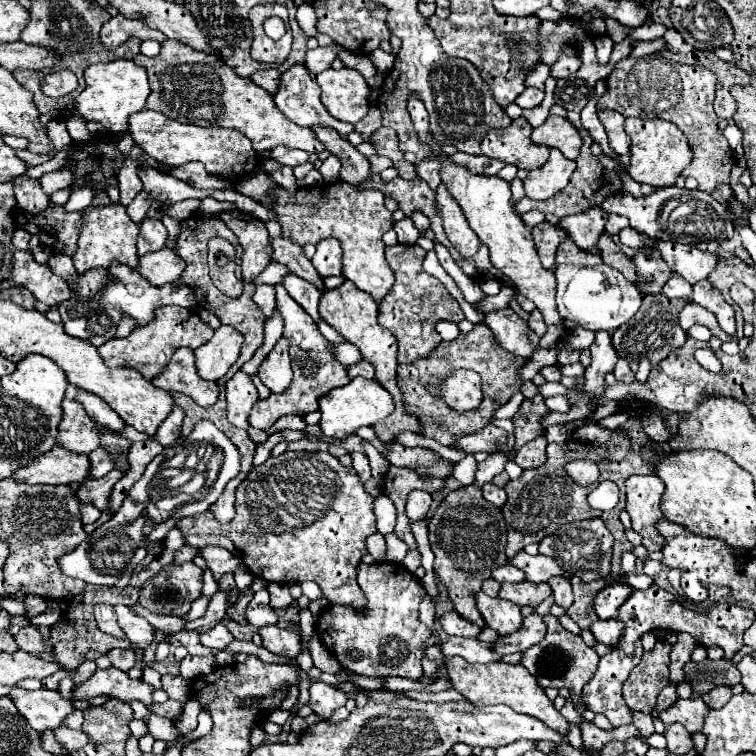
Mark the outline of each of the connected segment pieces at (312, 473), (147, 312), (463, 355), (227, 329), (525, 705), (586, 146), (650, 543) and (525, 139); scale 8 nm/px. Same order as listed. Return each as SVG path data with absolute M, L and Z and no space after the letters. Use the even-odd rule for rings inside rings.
M285 451L279 457L269 457L265 465L249 471L247 479L241 483L243 491L247 491L247 507L243 507L243 495L237 491L235 509L237 515L229 525L221 525L215 517L205 511L195 517L183 517L179 527L187 535L225 535L233 541L235 549L241 553L247 569L257 577L281 585L301 583L305 579L315 581L323 595L337 605L351 605L355 609L363 609L367 605L363 591L357 583L357 565L361 557L367 553L367 537L377 533L375 513L373 513L373 497L365 491L353 467L343 467L331 453L307 453L307 451Z
M111 263L111 267L107 271L111 275L111 283L107 283L107 287L103 287L101 297L97 297L97 299L95 297L91 297L91 299L71 297L59 305L65 333L69 333L71 337L87 339L89 343L99 347L101 343L109 341L109 337L115 337L115 327L119 325L119 321L125 313L137 321L137 327L143 327L155 317L155 309L159 309L159 307L165 307L165 305L179 305L185 309L197 307L195 291L191 291L191 287L187 287L187 285L167 283L167 287L155 287L155 285L147 283L147 279L143 279L143 275L139 275L137 267L131 269L131 267L125 267L123 263Z
M475 325L475 329L469 335L459 335L451 343L441 343L429 357L411 365L399 365L397 385L403 393L405 411L419 419L419 425L421 425L419 435L431 437L443 445L453 445L455 435L483 429L493 417L495 409L505 405L511 399L511 395L515 395L521 389L523 381L519 377L519 371L525 367L525 363L527 359L519 359L517 355L511 355L509 351L505 351L497 343L493 333L487 329L487 325ZM455 367L473 369L483 377L483 403L473 411L465 411L465 413L455 411L447 407L447 403L443 403L439 395L429 395L427 391L427 383L443 383L443 375L447 375L447 371L455 371Z
M221 325L209 343L195 349L197 373L207 381L219 381L227 369L239 359L243 345L243 333L231 325Z
M451 657L445 663L445 669L453 683L453 689L457 689L467 701L475 703L475 707L503 703L517 713L537 717L547 727L551 727L559 733L567 733L567 729L569 729L567 719L563 719L563 715L553 707L553 701L545 695L545 691L537 683L537 679L523 665L511 665L511 663L503 663L503 661L495 661L495 663L487 663L487 665L471 665L465 659Z
M567 111L567 119L579 129L581 137L583 137L583 147L581 147L581 155L577 159L577 169L571 177L571 183L559 191L557 195L553 195L551 199L547 201L533 201L533 199L523 199L523 201L517 201L515 203L515 211L517 213L525 213L525 211L531 211L531 209L539 209L545 219L549 223L559 223L559 219L567 217L567 215L577 215L581 211L589 211L589 207L597 207L601 205L605 199L609 199L611 195L619 193L619 189L623 189L623 181L621 181L621 173L617 171L617 161L613 157L607 157L607 155L593 155L591 153L591 145L593 145L593 137L589 135L589 131L581 125L581 119L579 119L579 113L571 113Z
M631 475L627 479L627 513L633 529L643 537L643 545L649 553L663 549L663 535L655 531L655 523L663 517L661 495L665 483L657 475Z
M517 117L509 127L497 127L487 131L481 141L481 151L487 157L513 163L519 169L533 171L541 167L549 157L549 147L531 143L533 127L525 117Z

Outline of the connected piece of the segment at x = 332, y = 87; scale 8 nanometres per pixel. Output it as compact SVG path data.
M327 69L313 79L321 87L321 103L339 121L357 123L369 113L369 85L359 71Z

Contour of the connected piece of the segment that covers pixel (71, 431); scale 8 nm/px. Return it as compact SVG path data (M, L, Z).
M73 397L63 399L63 421L59 423L59 443L75 453L91 453L99 447L97 423Z

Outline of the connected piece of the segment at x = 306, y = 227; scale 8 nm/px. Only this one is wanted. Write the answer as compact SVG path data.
M321 183L315 187L301 187L293 195L285 189L273 193L277 197L275 213L279 217L283 237L299 245L316 245L321 239L335 237L343 245L343 275L353 281L361 291L367 291L377 305L381 305L387 291L393 287L395 275L385 261L385 243L383 233L393 227L391 211L383 205L381 191L355 191L353 185L339 183Z

